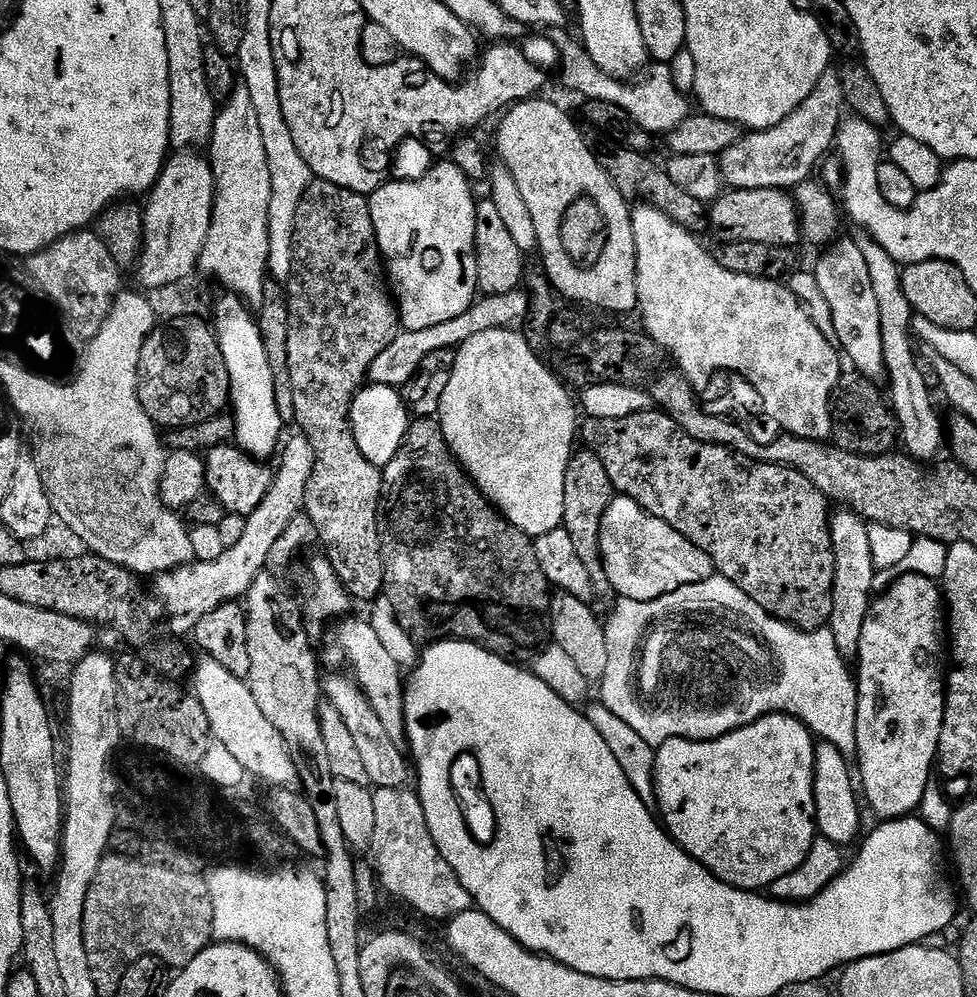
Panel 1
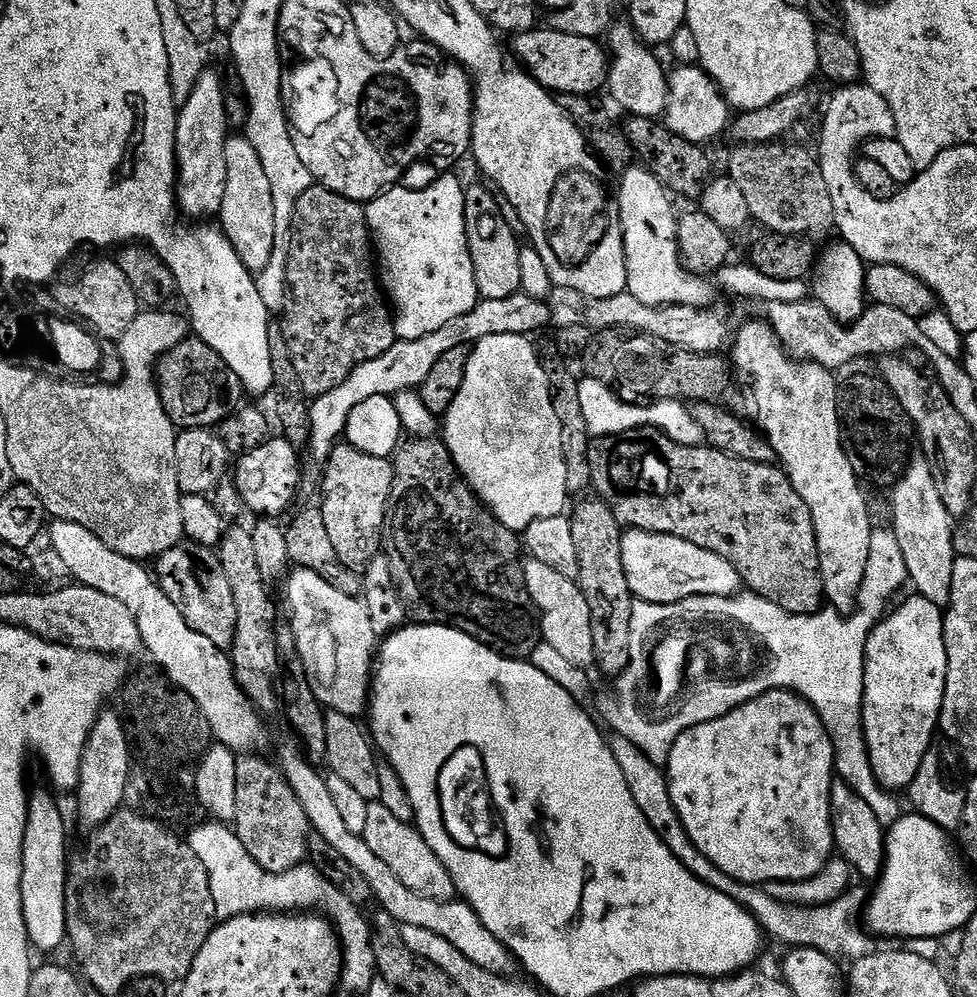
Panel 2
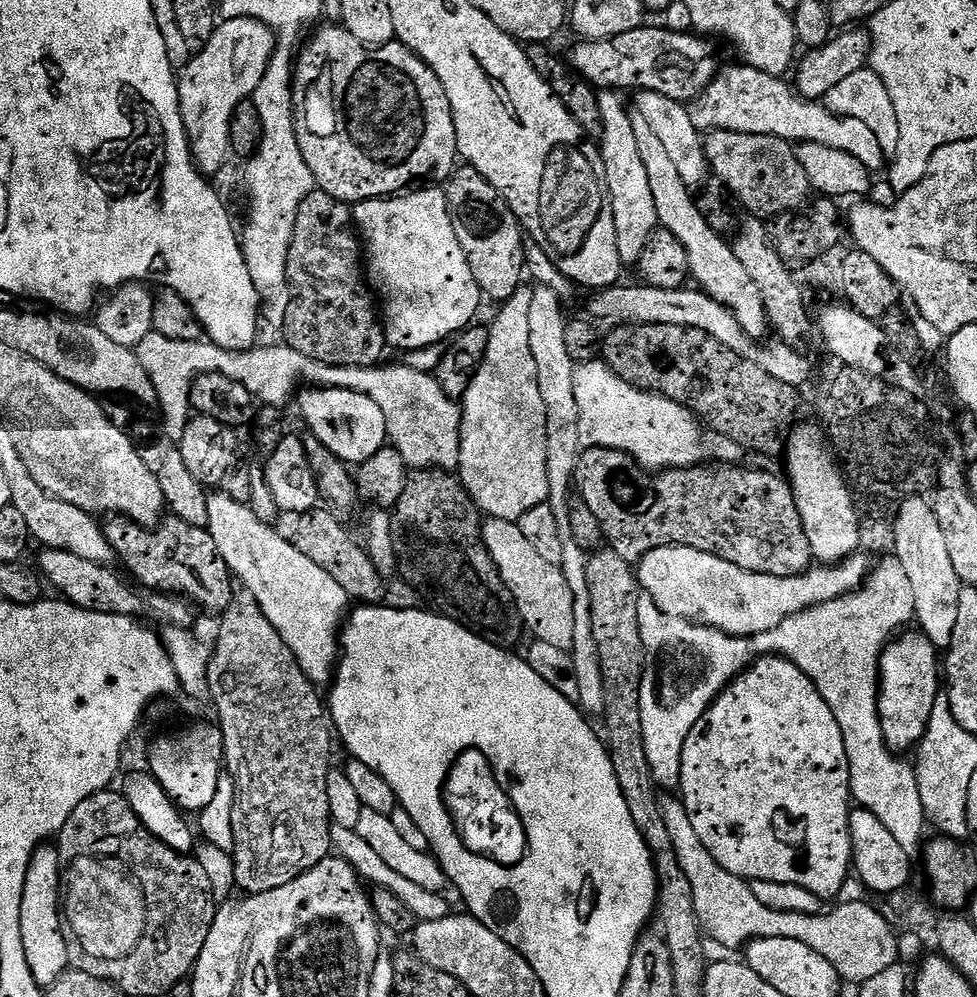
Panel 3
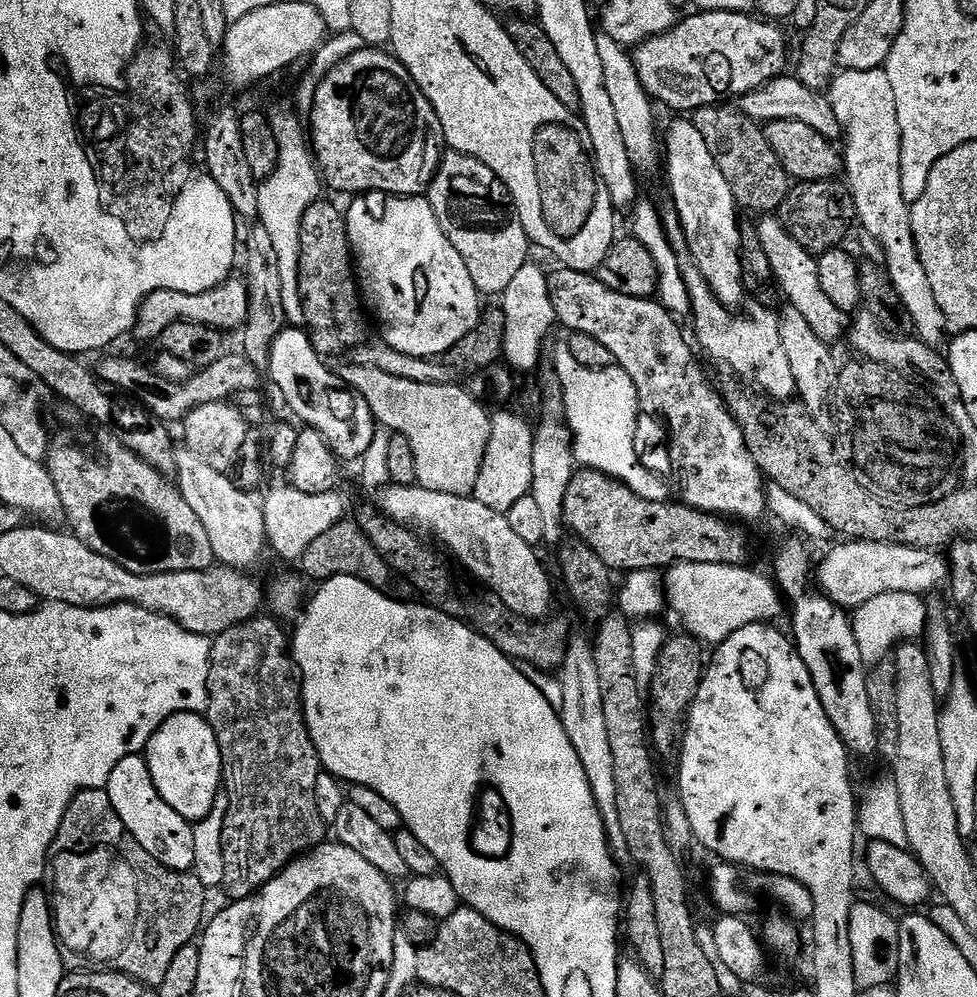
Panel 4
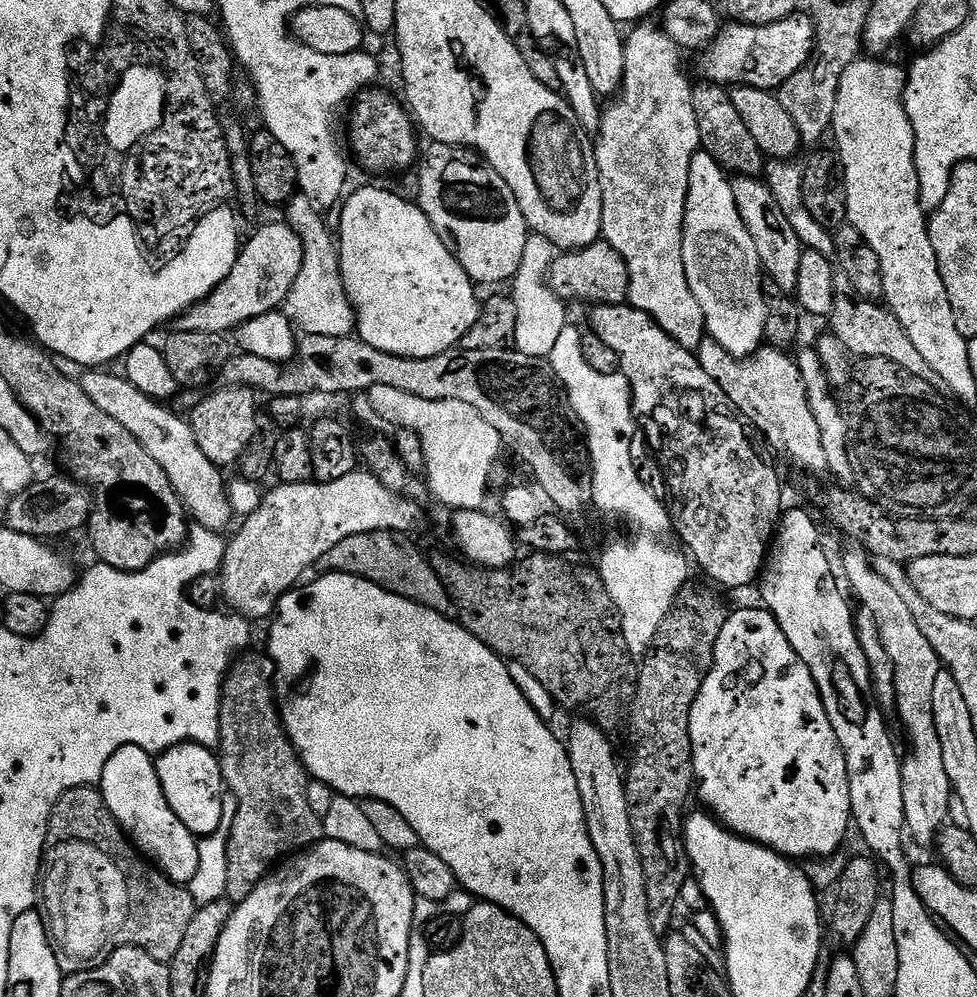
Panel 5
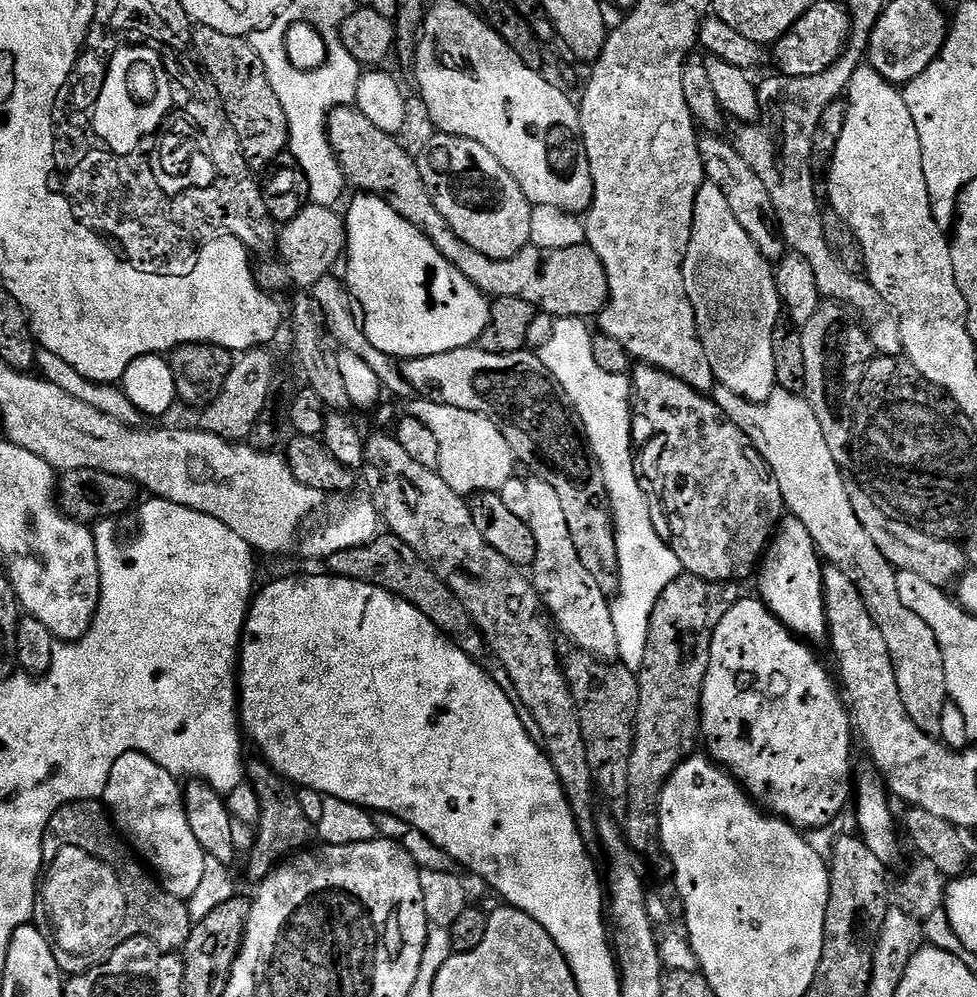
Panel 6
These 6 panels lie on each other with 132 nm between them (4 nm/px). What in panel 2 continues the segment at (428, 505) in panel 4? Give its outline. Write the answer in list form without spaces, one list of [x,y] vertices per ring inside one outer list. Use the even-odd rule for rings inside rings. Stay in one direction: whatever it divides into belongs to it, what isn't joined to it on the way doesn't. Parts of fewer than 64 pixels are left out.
[[[528,558],[523,561],[524,585],[539,613],[540,634],[543,643],[554,646],[570,663],[585,670],[591,669],[596,662],[594,654],[594,636],[590,630],[590,605],[586,603],[586,594],[582,594],[575,580],[558,574],[550,566]]]

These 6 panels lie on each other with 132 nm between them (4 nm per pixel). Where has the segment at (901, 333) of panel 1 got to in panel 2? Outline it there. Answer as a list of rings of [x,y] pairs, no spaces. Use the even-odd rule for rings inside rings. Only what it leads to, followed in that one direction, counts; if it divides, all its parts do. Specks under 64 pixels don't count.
[[[916,454],[909,459],[908,468],[896,481],[892,492],[892,524],[891,532],[898,538],[898,547],[902,550],[902,558],[906,560],[908,580],[913,584],[915,595],[930,598],[930,602],[944,606],[950,598],[950,582],[954,578],[954,562],[957,554],[954,547],[954,518],[942,506],[942,498],[938,494],[938,486],[934,486],[932,464],[927,456]]]

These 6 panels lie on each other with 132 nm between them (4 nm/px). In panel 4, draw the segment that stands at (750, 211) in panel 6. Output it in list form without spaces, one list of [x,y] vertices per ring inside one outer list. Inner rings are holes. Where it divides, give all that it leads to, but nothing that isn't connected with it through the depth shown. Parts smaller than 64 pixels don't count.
[[[772,214],[765,215],[764,221],[756,224],[758,230],[758,242],[762,242],[762,250],[766,250],[766,258],[770,258],[770,270],[772,279],[778,289],[779,295],[784,296],[787,307],[802,318],[806,318],[806,323],[818,338],[829,342],[835,342],[836,339],[843,337],[846,332],[845,313],[839,312],[826,298],[826,293],[822,290],[822,282],[818,282],[817,257],[813,253],[805,250],[798,242],[794,242],[792,235],[782,226],[782,222]],[[845,320],[845,324],[844,324]]]

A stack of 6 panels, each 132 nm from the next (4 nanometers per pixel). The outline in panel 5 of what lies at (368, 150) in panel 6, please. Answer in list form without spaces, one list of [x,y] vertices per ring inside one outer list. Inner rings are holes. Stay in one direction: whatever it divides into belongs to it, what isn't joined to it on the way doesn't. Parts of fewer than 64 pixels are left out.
[[[597,242],[585,248],[568,250],[557,255],[548,272],[548,287],[553,288],[557,296],[565,302],[585,300],[588,306],[622,304],[628,299],[630,274],[618,250],[614,250],[609,244]]]

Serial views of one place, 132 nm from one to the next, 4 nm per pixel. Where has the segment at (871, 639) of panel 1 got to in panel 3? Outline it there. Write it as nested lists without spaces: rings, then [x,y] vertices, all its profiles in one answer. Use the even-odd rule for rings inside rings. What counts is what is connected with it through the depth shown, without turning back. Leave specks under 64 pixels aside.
[[[919,631],[907,632],[885,644],[880,655],[880,725],[884,741],[896,754],[908,754],[904,752],[911,753],[917,747],[930,722],[935,698],[942,692],[938,650]]]

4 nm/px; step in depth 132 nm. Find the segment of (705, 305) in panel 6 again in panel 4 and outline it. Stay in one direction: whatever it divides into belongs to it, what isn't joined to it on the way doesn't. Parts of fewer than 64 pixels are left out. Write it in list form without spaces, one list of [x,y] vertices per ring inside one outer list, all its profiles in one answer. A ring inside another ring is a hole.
[[[676,118],[676,121],[668,128],[668,133],[662,136],[662,156],[668,159],[668,188],[672,191],[671,203],[680,216],[680,225],[684,231],[684,237],[688,243],[687,255],[691,256],[693,264],[706,278],[710,290],[721,300],[725,306],[735,309],[736,304],[740,304],[746,297],[744,287],[744,271],[740,261],[740,220],[738,205],[731,193],[730,185],[722,176],[718,168],[715,156],[710,154],[710,149],[706,146],[706,140],[698,134],[697,127],[692,124],[691,119]]]

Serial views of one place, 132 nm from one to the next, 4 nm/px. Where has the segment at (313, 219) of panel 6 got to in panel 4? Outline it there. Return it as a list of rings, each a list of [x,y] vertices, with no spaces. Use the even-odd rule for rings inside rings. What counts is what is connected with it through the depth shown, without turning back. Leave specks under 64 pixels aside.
[[[229,278],[217,288],[211,288],[198,294],[186,294],[174,290],[158,290],[150,294],[140,304],[136,312],[136,326],[134,336],[140,340],[159,341],[162,330],[166,326],[175,324],[201,324],[221,330],[228,328],[243,329],[247,322],[248,311],[250,310],[250,298],[248,297],[247,285],[243,279]]]

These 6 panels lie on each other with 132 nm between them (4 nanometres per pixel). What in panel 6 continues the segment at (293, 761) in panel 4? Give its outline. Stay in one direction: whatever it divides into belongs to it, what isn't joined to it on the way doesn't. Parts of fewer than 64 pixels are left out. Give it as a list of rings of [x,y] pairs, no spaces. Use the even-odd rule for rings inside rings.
[[[249,763],[246,776],[252,788],[256,791],[260,819],[255,825],[256,841],[252,844],[252,853],[248,856],[248,876],[253,882],[265,880],[277,864],[288,859],[289,856],[307,849],[314,840],[314,826],[302,814],[302,808],[296,801],[296,792],[282,776],[277,776],[267,764]]]

